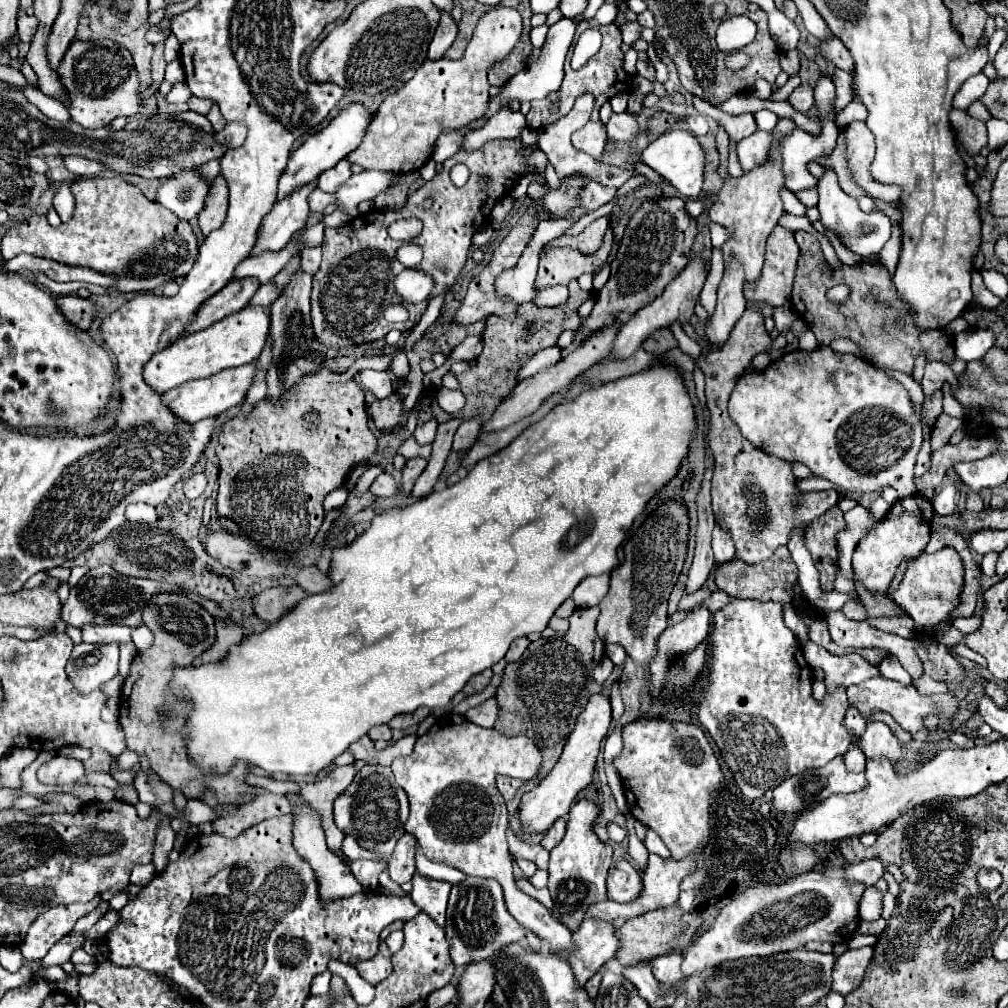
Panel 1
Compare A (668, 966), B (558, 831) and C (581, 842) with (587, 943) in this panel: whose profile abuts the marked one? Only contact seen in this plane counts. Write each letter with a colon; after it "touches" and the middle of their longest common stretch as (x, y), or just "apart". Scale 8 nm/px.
A: apart
B: apart
C: touches (580, 925)

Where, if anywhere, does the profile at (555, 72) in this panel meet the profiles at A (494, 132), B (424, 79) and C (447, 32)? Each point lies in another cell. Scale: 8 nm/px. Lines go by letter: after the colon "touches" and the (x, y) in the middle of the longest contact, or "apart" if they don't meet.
A: touches (497, 112)
B: touches (486, 107)
C: apart

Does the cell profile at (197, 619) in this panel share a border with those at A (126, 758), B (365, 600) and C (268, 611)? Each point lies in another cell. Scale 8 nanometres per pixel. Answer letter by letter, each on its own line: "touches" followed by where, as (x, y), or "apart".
A: touches (133, 751)
B: touches (184, 722)
C: apart

